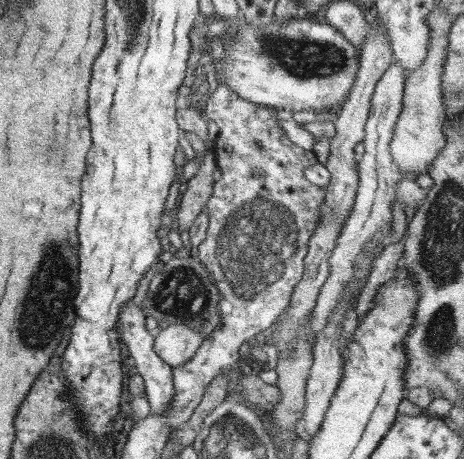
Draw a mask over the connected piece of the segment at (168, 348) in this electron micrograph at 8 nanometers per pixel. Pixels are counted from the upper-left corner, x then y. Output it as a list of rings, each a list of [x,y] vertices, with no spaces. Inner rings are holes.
[[[173,325],[155,335],[152,350],[173,368],[189,361],[202,343],[202,335],[198,331],[183,325]]]

